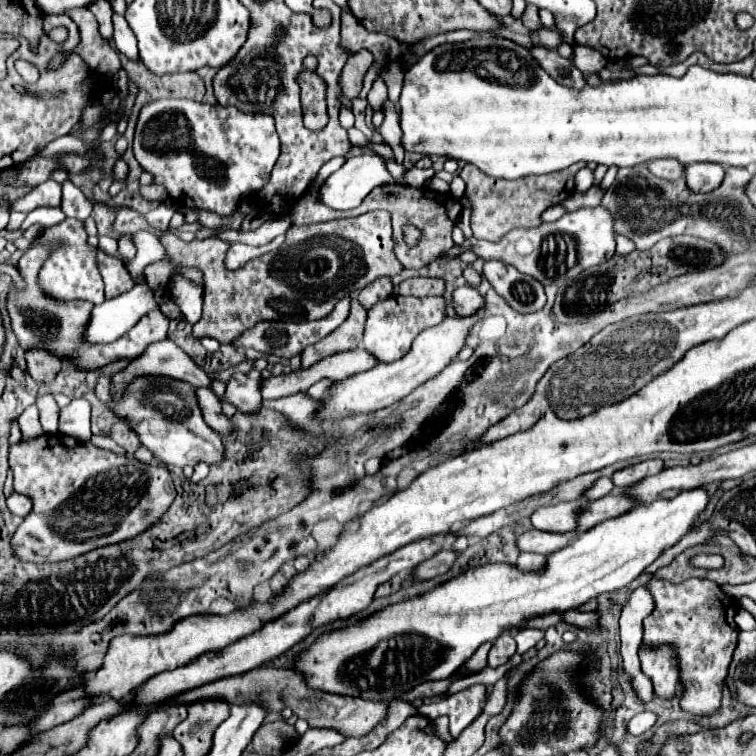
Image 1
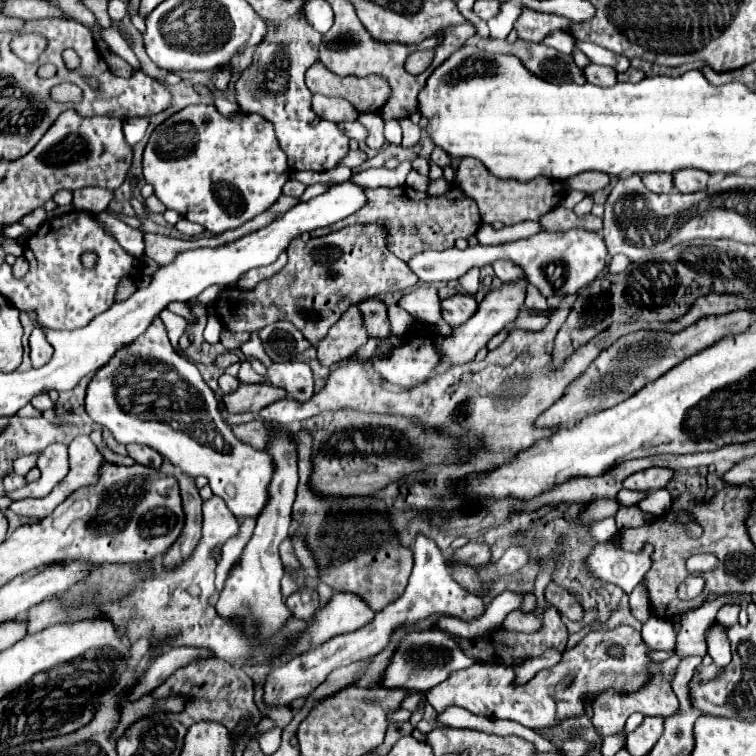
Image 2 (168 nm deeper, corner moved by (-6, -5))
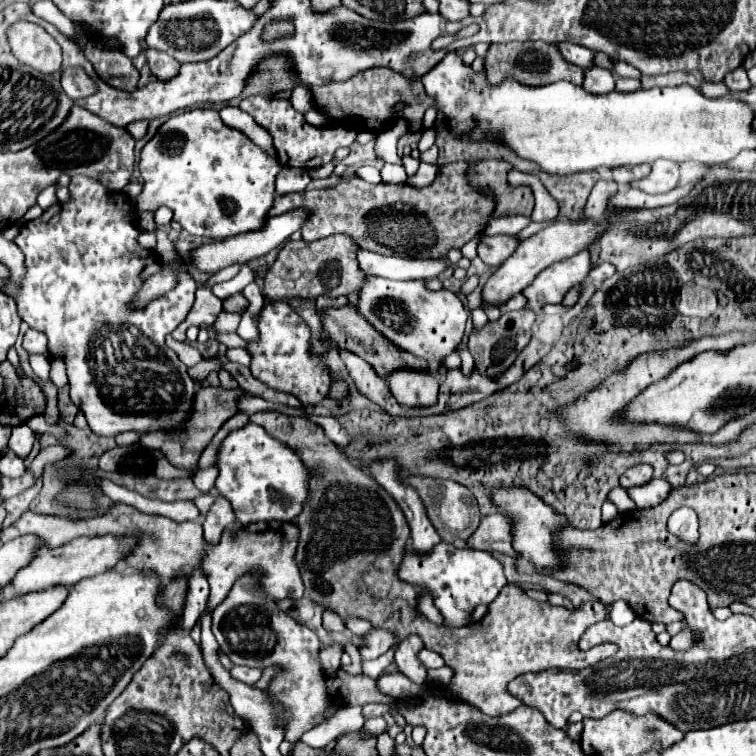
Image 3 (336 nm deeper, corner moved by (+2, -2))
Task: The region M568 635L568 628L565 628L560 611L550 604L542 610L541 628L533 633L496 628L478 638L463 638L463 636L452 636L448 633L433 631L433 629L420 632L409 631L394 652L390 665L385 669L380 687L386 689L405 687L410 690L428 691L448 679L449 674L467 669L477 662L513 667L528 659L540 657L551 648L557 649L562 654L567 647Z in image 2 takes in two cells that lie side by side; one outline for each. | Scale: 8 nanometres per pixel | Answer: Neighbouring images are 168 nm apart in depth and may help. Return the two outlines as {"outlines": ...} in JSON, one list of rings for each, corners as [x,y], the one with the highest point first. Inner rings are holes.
{"outlines":[[[[547,604],[541,613],[541,628],[533,633],[521,633],[496,628],[492,630],[492,632],[478,638],[455,636],[455,640],[461,652],[464,652],[465,656],[477,662],[513,667],[528,661],[528,659],[540,657],[551,648],[557,649],[557,651],[562,654],[567,647],[568,635],[568,628],[565,628],[565,623],[563,623],[560,611],[553,605]]],[[[422,630],[420,632],[409,631],[403,639],[391,659],[390,665],[385,669],[381,688],[405,689],[416,691],[428,691],[433,686],[448,679],[449,674],[477,663],[476,660],[465,656],[457,645],[455,636],[440,631]]]]}

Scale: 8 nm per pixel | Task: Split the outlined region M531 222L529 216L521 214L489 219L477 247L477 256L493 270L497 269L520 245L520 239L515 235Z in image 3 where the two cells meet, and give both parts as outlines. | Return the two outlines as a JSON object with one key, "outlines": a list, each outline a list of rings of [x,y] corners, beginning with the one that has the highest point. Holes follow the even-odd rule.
{"outlines":[[[[506,215],[494,217],[489,219],[488,225],[485,226],[483,234],[488,236],[494,236],[496,234],[508,234],[516,235],[520,231],[524,230],[528,224],[531,224],[532,219],[529,216],[518,215]]],[[[496,234],[494,236],[481,235],[480,243],[477,247],[477,256],[482,259],[484,264],[497,269],[511,256],[520,245],[520,239],[515,235]]]]}

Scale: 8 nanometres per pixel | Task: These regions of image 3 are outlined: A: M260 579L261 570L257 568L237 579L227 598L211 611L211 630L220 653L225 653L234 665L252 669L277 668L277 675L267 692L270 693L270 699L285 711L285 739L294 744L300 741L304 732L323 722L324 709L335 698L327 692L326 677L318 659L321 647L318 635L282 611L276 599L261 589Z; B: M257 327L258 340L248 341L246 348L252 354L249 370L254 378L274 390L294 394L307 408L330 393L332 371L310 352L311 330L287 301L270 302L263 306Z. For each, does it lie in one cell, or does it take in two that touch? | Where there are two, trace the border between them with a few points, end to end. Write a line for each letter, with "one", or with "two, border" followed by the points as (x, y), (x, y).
A: one
B: one

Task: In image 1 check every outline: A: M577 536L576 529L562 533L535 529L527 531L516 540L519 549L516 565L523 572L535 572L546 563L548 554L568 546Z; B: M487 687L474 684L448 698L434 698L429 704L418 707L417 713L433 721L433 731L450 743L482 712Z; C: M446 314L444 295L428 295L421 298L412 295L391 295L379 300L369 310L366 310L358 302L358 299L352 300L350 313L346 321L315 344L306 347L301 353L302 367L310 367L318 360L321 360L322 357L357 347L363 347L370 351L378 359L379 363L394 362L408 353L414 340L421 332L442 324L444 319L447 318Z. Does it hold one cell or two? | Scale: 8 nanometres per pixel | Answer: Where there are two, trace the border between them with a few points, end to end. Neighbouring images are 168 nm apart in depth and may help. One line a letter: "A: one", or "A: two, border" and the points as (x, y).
A: two, border (519, 551), (534, 551), (546, 555)
B: two, border (433, 721), (438, 716), (444, 714), (448, 718), (447, 730), (451, 738)
C: two, border (367, 310), (360, 340), (361, 346)

